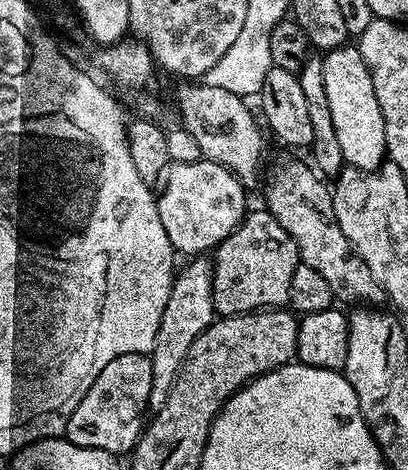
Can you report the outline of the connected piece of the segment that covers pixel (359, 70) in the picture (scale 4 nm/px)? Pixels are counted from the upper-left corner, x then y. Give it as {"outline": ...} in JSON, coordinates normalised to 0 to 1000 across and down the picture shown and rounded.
{"outline":[[[846,94],[801,109],[792,126],[809,249],[819,255],[819,283],[828,289],[846,347],[880,362],[922,362],[941,351],[951,317],[936,230],[926,230],[926,204],[917,204],[917,170],[907,170],[907,153],[870,96]]]}

